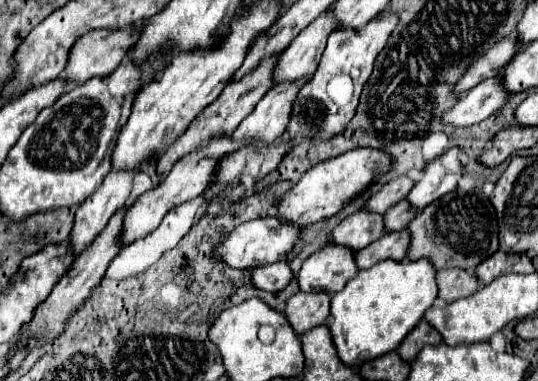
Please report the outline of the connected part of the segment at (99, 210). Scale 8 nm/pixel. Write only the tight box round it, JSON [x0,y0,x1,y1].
[69,171,133,257]

